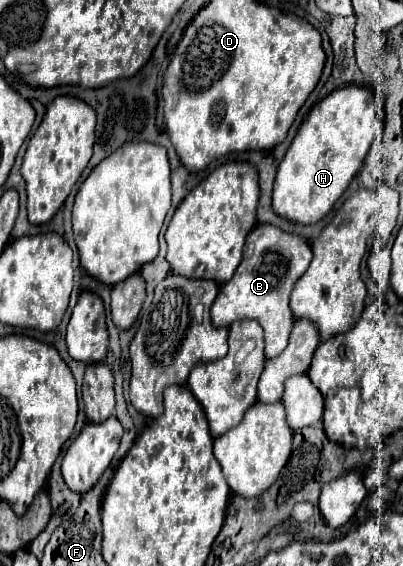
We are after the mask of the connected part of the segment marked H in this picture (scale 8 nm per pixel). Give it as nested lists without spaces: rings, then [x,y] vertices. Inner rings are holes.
[[[364,86],[334,90],[314,104],[278,166],[272,194],[272,208],[276,214],[296,224],[320,222],[362,168],[374,140],[374,124],[374,92]]]

